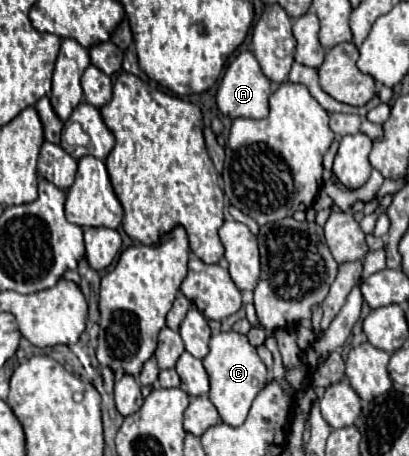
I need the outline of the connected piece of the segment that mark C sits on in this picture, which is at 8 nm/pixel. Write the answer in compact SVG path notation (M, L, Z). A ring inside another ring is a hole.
M234 331L218 333L210 339L210 353L204 357L204 367L210 375L210 401L218 409L222 423L240 427L246 421L254 399L268 383L268 369L258 357L256 347L250 345L246 335Z

